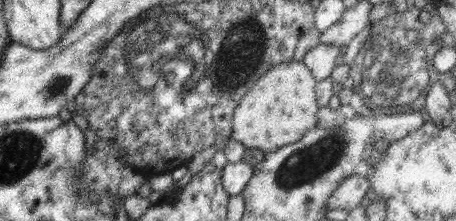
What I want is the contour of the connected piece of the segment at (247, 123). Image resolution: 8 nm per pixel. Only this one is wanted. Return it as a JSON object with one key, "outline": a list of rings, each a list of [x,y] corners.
{"outline":[[[291,60],[268,68],[241,98],[232,116],[232,137],[246,146],[265,153],[293,144],[316,126],[320,107],[316,101],[316,78],[302,61]]]}

